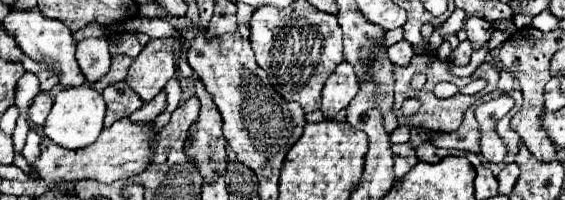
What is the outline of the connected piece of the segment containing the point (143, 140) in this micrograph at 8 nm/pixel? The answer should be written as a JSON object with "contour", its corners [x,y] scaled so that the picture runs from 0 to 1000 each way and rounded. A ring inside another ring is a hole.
{"contour":[[[216,590],[216,600],[205,600],[195,640],[184,640],[173,700],[152,740],[120,750],[103,730],[88,690],[74,690],[74,720],[71,720],[74,750],[57,820],[57,860],[81,910],[106,910],[106,900],[135,910],[135,900],[163,890],[184,920],[198,920],[212,890],[230,890],[258,850],[258,820],[269,800],[269,760],[262,720],[269,670],[273,660],[265,650],[265,620],[237,620]]]}

